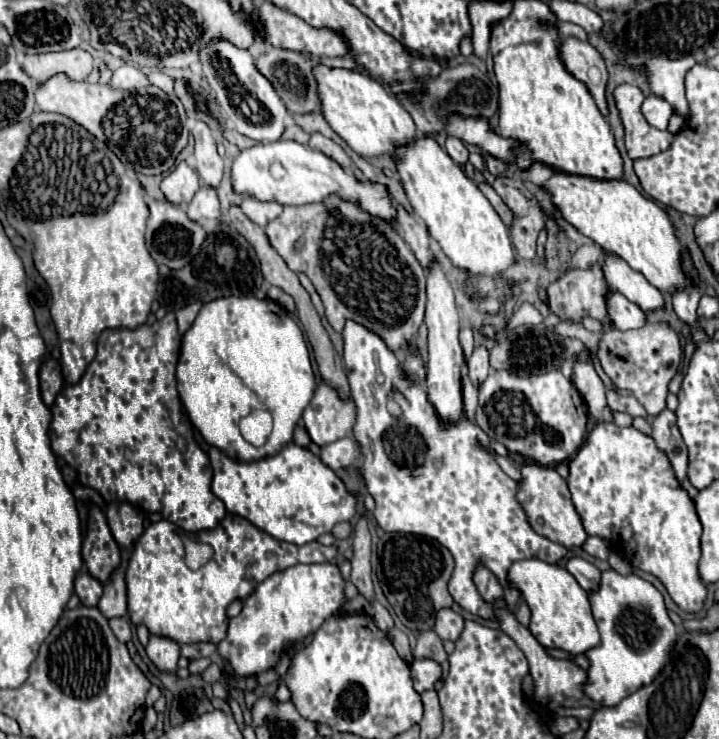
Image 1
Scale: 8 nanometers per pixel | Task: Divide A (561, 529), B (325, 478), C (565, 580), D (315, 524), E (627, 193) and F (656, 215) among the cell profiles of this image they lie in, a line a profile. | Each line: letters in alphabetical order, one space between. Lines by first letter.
A
B D
C
E F

